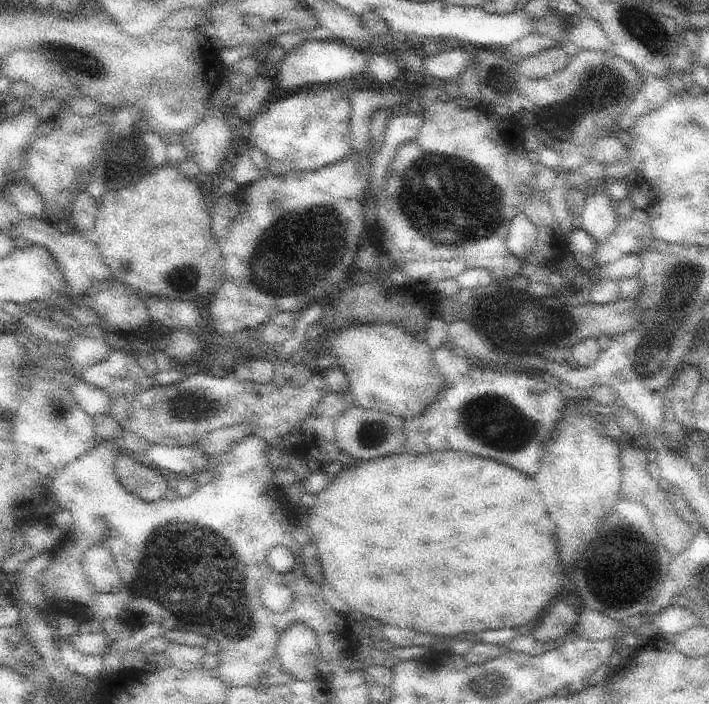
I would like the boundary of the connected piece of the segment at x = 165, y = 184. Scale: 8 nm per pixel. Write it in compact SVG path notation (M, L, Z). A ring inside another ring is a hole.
M177 166L155 168L155 172L149 172L131 186L109 190L99 204L93 242L115 280L127 288L133 288L139 296L197 302L203 310L209 306L209 300L215 296L215 290L225 278L221 244L211 232L211 204L207 204L207 198L201 196L197 184L187 180Z

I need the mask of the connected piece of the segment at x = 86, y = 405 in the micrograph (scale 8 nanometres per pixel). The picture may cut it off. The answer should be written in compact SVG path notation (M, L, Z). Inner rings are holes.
M69 378L69 392L75 398L75 402L83 408L83 412L87 412L87 416L95 418L95 416L109 414L109 408L111 408L109 394L99 386L93 386L85 380Z

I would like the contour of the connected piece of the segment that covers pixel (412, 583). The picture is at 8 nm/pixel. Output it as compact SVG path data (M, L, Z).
M439 450L429 454L405 452L405 454L375 458L369 462L359 462L351 468L345 466L329 482L329 486L315 496L315 504L307 510L307 520L303 522L303 526L307 528L309 538L317 548L325 584L329 584L337 592L337 596L343 602L347 602L347 606L361 612L363 616L371 614L373 620L381 622L381 626L399 626L403 630L415 630L437 638L453 638L465 632L481 634L487 628L497 628L497 630L513 628L525 632L531 626L539 624L541 616L549 612L551 600L559 594L561 588L567 588L569 584L553 544L553 524L549 522L547 510L543 508L537 496L535 482L507 464L481 456L471 456L457 450Z

